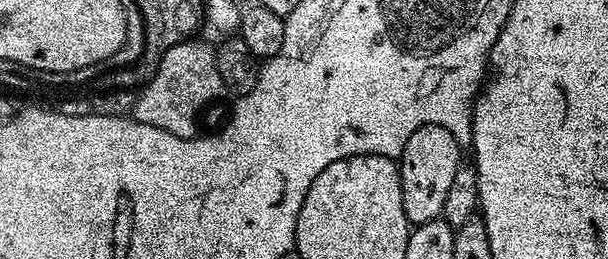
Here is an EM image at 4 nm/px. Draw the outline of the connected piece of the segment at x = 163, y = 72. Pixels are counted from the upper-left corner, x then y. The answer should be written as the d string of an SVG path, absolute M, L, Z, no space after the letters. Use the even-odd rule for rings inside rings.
M188 40L169 48L159 62L157 72L138 91L133 117L136 122L151 124L151 131L169 135L178 142L208 142L221 140L223 134L237 124L237 111L242 108L246 95L235 95L217 72L214 49L203 42ZM213 101L218 107L205 107Z

